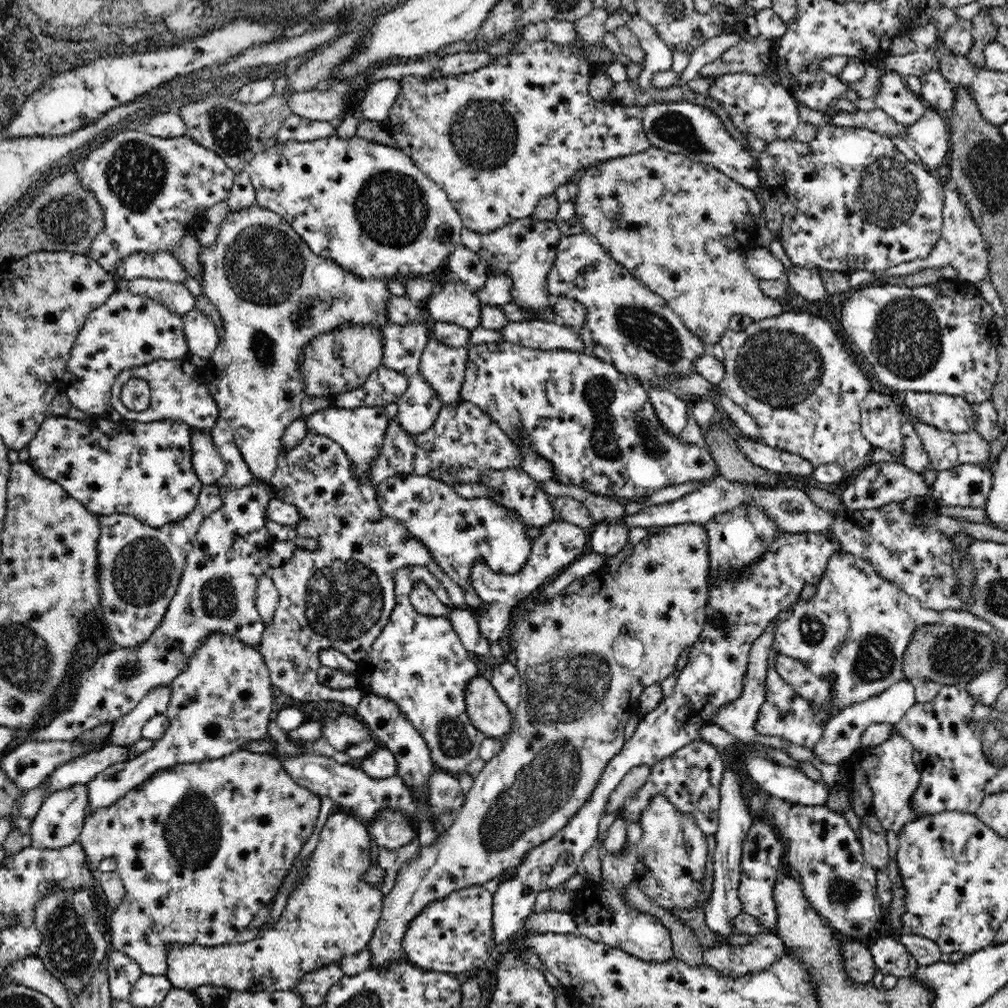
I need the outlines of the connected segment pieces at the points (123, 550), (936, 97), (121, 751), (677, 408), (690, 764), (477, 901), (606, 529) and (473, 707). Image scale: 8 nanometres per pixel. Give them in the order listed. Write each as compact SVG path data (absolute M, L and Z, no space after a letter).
M214 482L210 486L202 486L196 508L184 520L178 520L176 524L164 524L162 528L154 528L128 514L96 516L100 520L100 542L96 548L98 548L98 586L102 592L100 604L104 606L102 618L110 632L110 638L116 642L118 648L126 648L126 650L140 648L140 644L146 644L152 638L152 632L156 628L160 628L160 624L164 622L164 614L168 612L168 606L172 602L172 596L176 594L176 590L180 586L182 572L186 568L188 554L192 552L192 544L194 544L200 524L212 512L220 510L222 506L224 506L222 486L218 482Z
M936 68L920 76L922 80L922 100L934 110L952 110L956 102L956 84L948 82Z
M108 746L100 752L92 752L92 754L80 756L78 760L66 762L64 766L54 770L42 782L42 784L46 784L46 796L44 798L48 798L54 792L68 790L76 784L88 784L106 768L120 764L120 762L128 762L128 760L130 760L128 746Z
M656 386L648 390L648 396L654 406L654 414L656 418L660 418L662 426L674 436L682 434L682 430L686 428L686 422L690 420L684 396L676 396L672 390L656 388Z
M696 740L688 746L684 746L682 750L674 752L668 758L662 758L660 762L656 762L650 770L648 782L636 792L636 796L626 804L626 812L622 814L624 820L628 822L640 822L640 814L648 808L650 800L654 796L666 796L666 800L670 804L674 804L674 808L678 808L680 812L686 812L690 816L694 816L696 826L706 834L706 836L714 836L718 832L718 810L720 810L720 784L724 778L726 768L722 766L722 760L718 756L718 748L714 748L708 742Z
M484 886L464 888L452 892L450 896L428 904L406 930L402 948L406 960L418 968L432 972L446 972L462 976L476 968L484 968L484 962L490 958L494 946L494 920L492 906L494 896Z
M598 524L590 530L590 550L600 554L602 558L616 556L630 540L628 540L626 524Z
M482 676L474 678L466 688L466 710L472 724L486 738L498 738L498 740L508 738L514 714L496 694L492 684Z

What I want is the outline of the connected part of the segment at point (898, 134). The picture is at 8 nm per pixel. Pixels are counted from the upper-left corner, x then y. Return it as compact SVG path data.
M876 108L872 112L858 110L858 112L842 112L842 114L832 114L834 126L842 128L864 128L870 132L876 132L888 140L906 140L906 134L910 132L908 126L902 126L896 122L890 114L884 112L884 108Z

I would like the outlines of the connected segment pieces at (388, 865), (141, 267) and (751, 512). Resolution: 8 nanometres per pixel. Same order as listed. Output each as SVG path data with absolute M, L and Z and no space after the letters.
M418 840L406 844L406 846L400 846L396 850L388 850L388 848L382 848L382 846L376 846L376 858L378 858L378 864L386 870L386 880L382 884L382 892L384 892L384 898L394 890L394 884L396 884L396 876L398 876L398 870L402 866L406 866L410 860L416 858L416 854L420 852L422 844Z
M162 252L154 256L146 254L134 254L118 268L116 282L118 280L136 280L136 278L152 278L152 280L170 280L170 282L184 282L190 278L188 268L184 268L172 252Z
M746 502L740 504L736 510L726 512L722 516L716 516L708 524L704 524L710 538L710 584L724 584L724 582L740 582L742 578L748 578L752 572L752 566L766 556L770 550L774 538L778 534L786 534L780 530L774 520L770 520L758 506Z

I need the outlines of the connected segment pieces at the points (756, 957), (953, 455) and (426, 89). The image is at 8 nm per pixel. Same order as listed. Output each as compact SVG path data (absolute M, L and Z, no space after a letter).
M768 932L768 934L756 934L750 940L750 944L744 946L736 944L714 946L712 950L704 952L704 960L708 968L716 970L718 974L728 978L738 978L768 970L784 954L786 954L784 942L772 932Z
M910 416L910 424L916 428L918 436L922 438L922 444L926 448L926 452L930 454L930 460L932 460L932 468L934 470L950 470L954 466L960 466L960 464L990 464L992 456L990 456L990 444L986 440L982 440L982 436L974 430L974 432L964 432L964 434L952 434L952 432L940 432L938 428L934 426L928 426L920 420L912 420Z
M536 42L532 46L522 46L516 54L502 56L498 62L494 62L488 68L480 68L470 74L456 74L456 76L440 76L440 78L420 78L420 76L402 76L400 78L400 94L396 96L396 102L392 104L392 110L388 114L388 120L382 122L384 130L396 140L398 148L424 172L442 192L448 194L452 200L456 214L464 222L464 228L470 232L478 234L490 234L496 232L514 220L524 220L528 216L534 216L538 202L546 196L552 196L558 188L564 184L570 184L572 176L580 170L600 166L606 160L620 160L624 156L636 156L648 148L652 148L652 142L648 142L648 136L644 136L644 126L642 126L642 108L638 106L608 106L604 100L594 100L590 96L590 80L594 78L596 68L594 64L588 64L588 60L582 60L574 54L570 54L568 48L558 48L554 42Z

